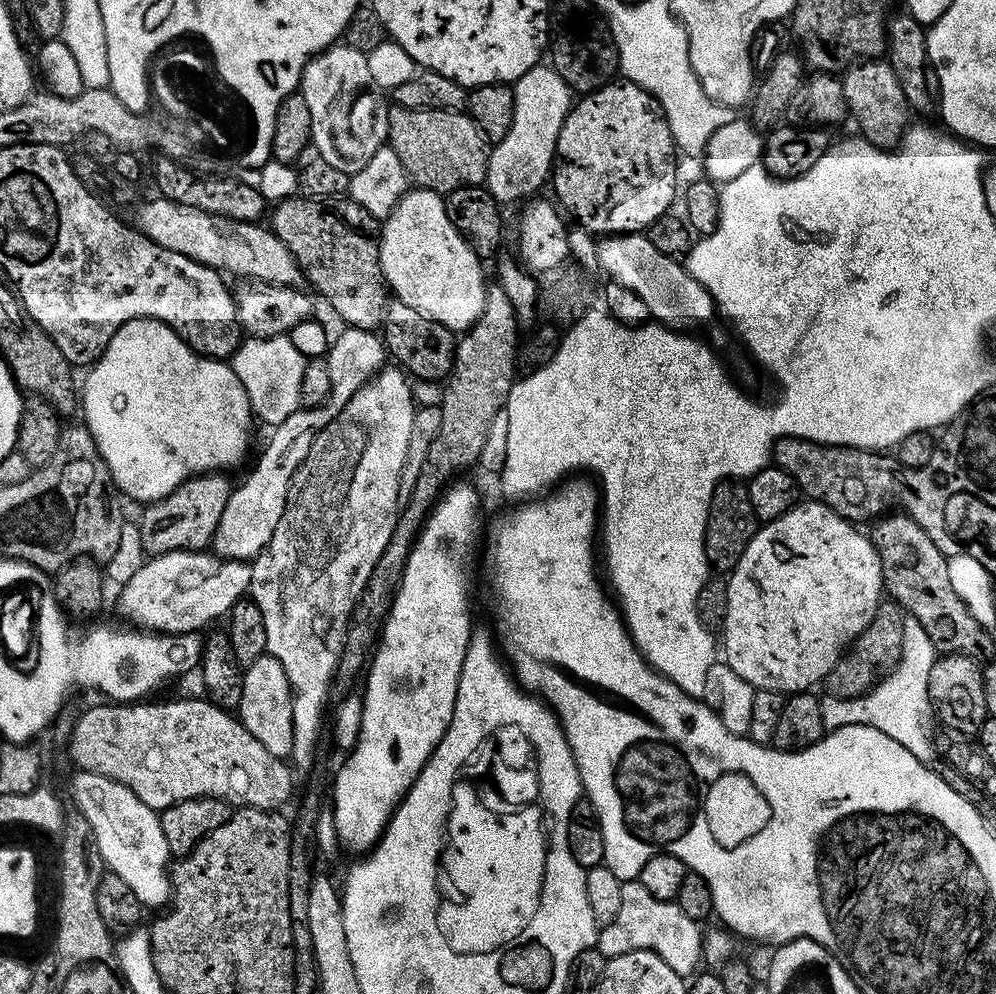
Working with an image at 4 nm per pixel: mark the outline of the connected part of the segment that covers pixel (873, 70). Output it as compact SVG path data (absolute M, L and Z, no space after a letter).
M880 58L857 62L843 73L842 79L848 111L860 127L859 135L879 148L895 149L910 127L910 109L892 65Z

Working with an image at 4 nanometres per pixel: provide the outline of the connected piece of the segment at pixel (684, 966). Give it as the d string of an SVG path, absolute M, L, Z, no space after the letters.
M639 879L622 883L622 903L614 922L603 925L596 937L596 947L606 957L630 954L630 950L650 950L674 970L674 974L688 978L702 964L702 928L697 921L686 918L671 900L659 900L642 886Z

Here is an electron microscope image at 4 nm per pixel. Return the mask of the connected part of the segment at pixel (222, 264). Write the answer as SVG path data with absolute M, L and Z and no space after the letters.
M163 198L148 200L136 212L135 227L149 236L158 246L186 254L186 258L197 260L207 268L227 273L229 277L247 278L262 284L299 285L302 273L299 264L286 250L286 246L263 223L247 220L231 220L229 216L216 216L212 212L203 212L178 202Z

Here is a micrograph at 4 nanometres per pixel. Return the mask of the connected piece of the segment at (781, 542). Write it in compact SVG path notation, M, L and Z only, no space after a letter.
M800 502L795 508L791 508L786 514L782 514L777 520L769 520L763 526L757 527L750 546L738 558L738 566L734 566L727 577L728 593L726 594L726 618L722 635L722 660L750 686L757 690L774 690L785 694L795 694L815 689L823 681L824 676L830 673L831 668L838 662L842 655L849 649L849 645L855 642L860 634L866 630L879 608L882 597L885 595L884 579L882 578L882 562L876 553L876 545L867 535L859 532L857 525L850 520L844 520L834 510L830 510L825 504L815 502Z

